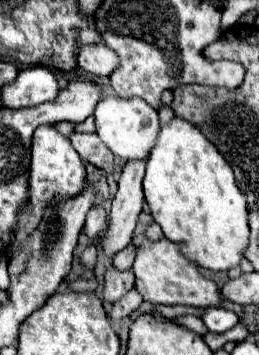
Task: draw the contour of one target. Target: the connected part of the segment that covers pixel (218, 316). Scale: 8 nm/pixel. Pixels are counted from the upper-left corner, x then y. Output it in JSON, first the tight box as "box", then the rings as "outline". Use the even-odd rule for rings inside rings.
{"box":[203,307,239,332],"outline":[[[208,307],[205,309],[203,322],[205,322],[205,326],[207,326],[211,332],[225,332],[225,330],[233,328],[233,326],[239,322],[239,318],[232,311]]]}

